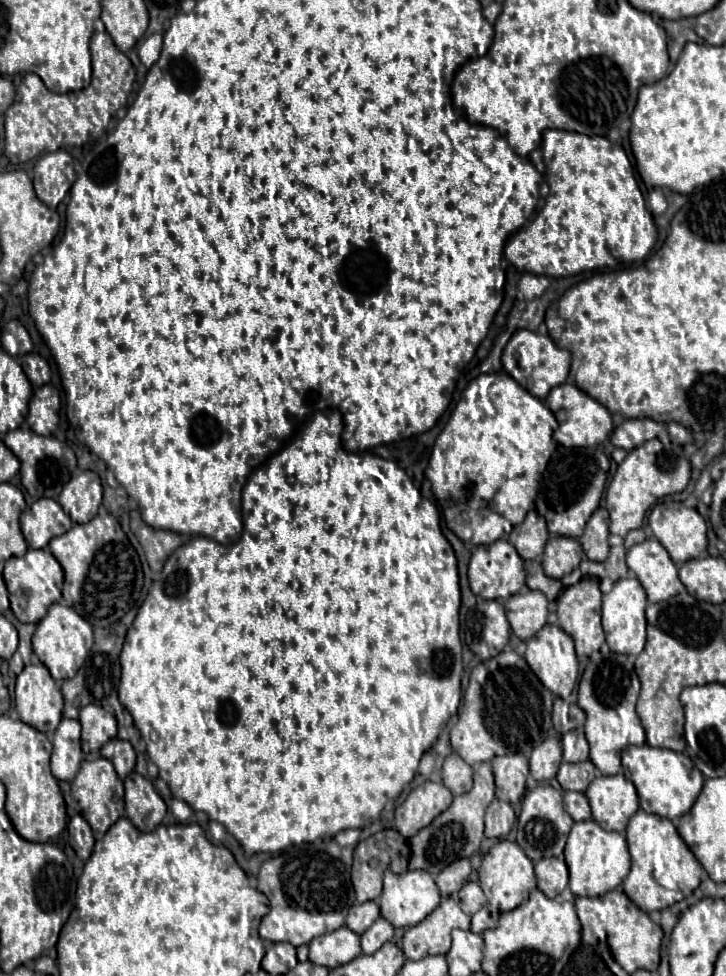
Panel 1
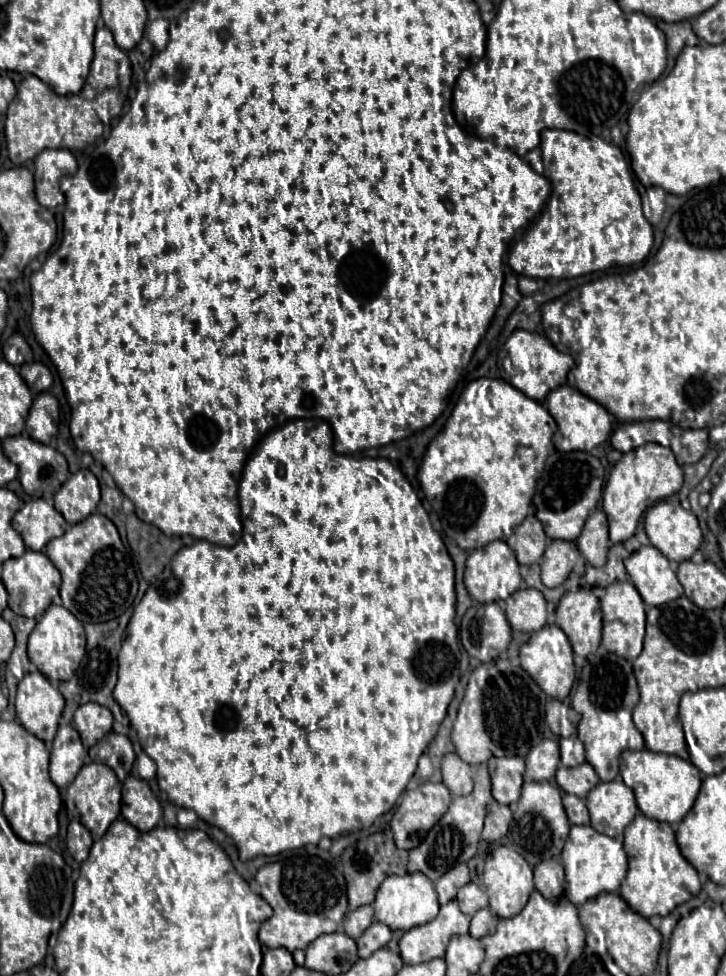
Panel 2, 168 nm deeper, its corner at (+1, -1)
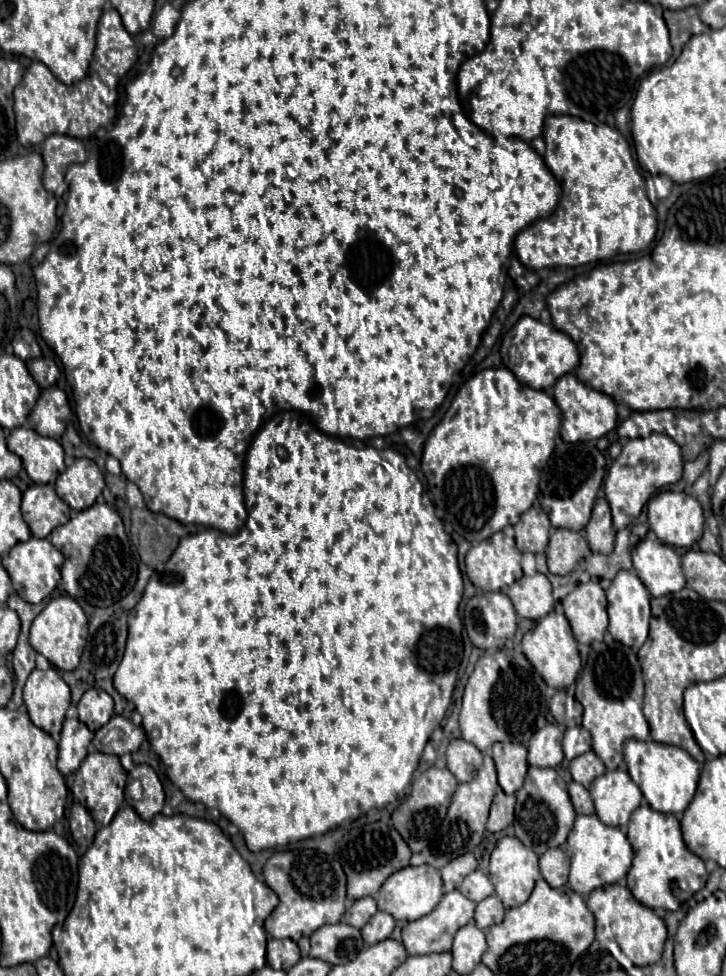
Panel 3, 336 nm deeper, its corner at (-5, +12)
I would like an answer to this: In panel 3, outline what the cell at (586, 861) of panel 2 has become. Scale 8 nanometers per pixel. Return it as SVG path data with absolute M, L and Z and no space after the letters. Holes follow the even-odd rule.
M595 814L577 816L571 836L567 838L567 854L571 858L569 886L575 892L579 892L583 898L587 898L591 894L591 890L595 890L595 888L621 882L633 860L633 848L625 836L625 832L621 828L603 824Z

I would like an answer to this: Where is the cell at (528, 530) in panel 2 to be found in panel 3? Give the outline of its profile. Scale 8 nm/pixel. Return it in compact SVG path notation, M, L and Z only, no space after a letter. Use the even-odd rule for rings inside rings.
M535 502L523 516L521 520L515 524L515 540L517 540L517 548L521 552L543 552L547 548L547 540L549 540L549 518L547 514L541 510L541 506Z

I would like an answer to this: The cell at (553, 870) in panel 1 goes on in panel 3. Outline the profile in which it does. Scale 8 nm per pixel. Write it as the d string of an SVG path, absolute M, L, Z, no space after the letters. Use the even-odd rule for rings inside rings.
M549 848L541 858L539 858L539 868L543 878L551 888L559 888L567 884L567 874L569 874L569 858L561 848Z

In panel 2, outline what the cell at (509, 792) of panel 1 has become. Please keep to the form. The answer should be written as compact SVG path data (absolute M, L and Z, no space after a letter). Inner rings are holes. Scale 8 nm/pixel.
M491 757L489 773L495 801L501 805L517 803L523 785L525 761L521 757Z

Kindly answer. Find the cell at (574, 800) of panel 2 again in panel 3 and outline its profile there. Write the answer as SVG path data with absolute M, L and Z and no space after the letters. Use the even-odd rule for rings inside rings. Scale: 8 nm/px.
M571 782L569 784L569 796L571 796L571 802L573 802L577 814L595 814L593 800L591 800L591 796L583 784Z

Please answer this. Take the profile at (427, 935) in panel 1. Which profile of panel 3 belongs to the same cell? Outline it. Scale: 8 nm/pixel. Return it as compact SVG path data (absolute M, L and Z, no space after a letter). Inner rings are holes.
M459 890L447 892L443 896L443 900L439 902L439 906L431 914L427 914L427 916L423 916L419 920L413 920L403 928L403 944L405 944L407 952L411 956L431 954L431 952L449 952L455 932L461 926L473 922L473 912L475 912L475 902L473 900L465 898Z

